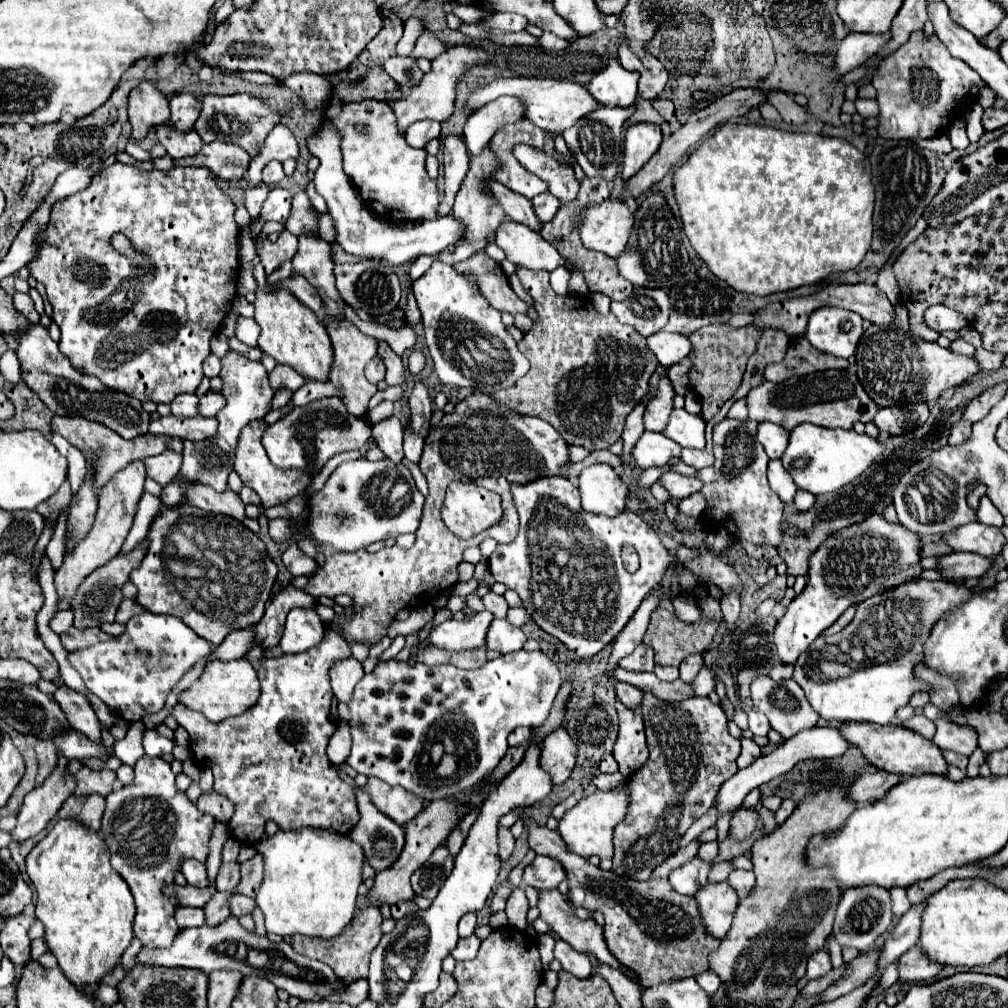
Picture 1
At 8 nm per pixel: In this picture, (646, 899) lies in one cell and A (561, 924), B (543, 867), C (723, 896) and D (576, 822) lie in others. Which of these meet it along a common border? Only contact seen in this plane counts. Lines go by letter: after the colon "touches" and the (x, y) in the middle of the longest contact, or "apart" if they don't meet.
A: touches (616, 956)
B: touches (556, 861)
C: touches (704, 922)
D: touches (568, 846)

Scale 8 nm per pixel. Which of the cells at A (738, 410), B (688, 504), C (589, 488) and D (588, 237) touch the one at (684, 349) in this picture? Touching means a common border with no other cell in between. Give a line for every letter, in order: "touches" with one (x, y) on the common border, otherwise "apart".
A: apart
B: apart
C: apart
D: apart

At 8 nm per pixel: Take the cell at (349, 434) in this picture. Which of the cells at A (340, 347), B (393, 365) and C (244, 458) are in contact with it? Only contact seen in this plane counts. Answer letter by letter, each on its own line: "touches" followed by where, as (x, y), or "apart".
A: touches (348, 410)
B: apart
C: touches (277, 465)

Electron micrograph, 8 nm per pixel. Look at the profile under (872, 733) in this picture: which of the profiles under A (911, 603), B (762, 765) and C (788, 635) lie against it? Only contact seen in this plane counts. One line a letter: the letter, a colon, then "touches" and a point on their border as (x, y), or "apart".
A: touches (869, 722)
B: touches (843, 736)
C: apart

